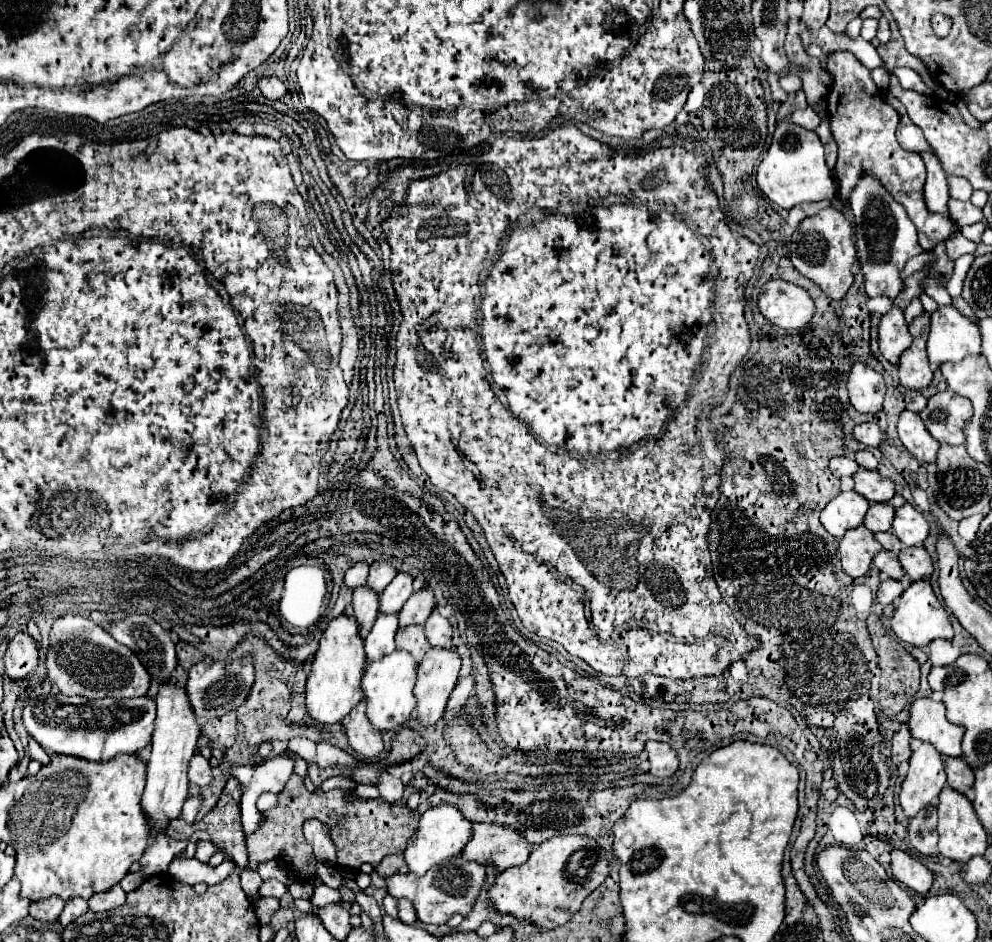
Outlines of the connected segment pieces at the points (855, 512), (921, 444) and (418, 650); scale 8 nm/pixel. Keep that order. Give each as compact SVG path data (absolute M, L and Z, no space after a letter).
M855 490L841 492L821 512L821 524L831 536L841 538L847 530L863 524L867 510L869 510L869 502L861 498L861 494L857 494Z
M903 410L901 416L899 416L897 432L899 432L899 438L901 438L903 446L919 462L933 462L937 458L939 442L927 432L927 428L923 426L923 420L921 420L919 414Z
M409 624L399 628L395 644L401 650L409 650L417 662L421 662L425 652L429 650L429 642L425 638L425 630L421 624Z

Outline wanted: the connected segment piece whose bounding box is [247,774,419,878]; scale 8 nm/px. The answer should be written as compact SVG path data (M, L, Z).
M293 774L285 788L279 792L279 810L267 810L263 812L261 826L255 834L247 836L247 848L249 848L249 868L257 870L261 862L281 858L285 866L291 868L293 874L299 878L309 878L315 874L313 866L309 866L309 860L315 862L311 854L311 846L305 842L301 824L307 818L315 818L329 826L329 836L337 848L337 864L349 866L353 870L359 870L363 862L369 862L371 866L379 866L383 856L387 854L399 854L405 850L411 836L417 832L419 824L419 812L411 810L409 806L399 804L387 804L383 798L379 800L355 800L353 804L345 800L345 796L351 792L345 790L331 790L331 792L309 792L303 784L303 778Z

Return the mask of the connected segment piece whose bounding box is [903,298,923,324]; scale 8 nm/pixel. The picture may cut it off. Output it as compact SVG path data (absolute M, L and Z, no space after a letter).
M913 298L913 302L903 310L903 314L905 314L905 320L907 320L907 324L911 324L919 314L923 314L923 306L921 306L921 302L919 302L919 298Z

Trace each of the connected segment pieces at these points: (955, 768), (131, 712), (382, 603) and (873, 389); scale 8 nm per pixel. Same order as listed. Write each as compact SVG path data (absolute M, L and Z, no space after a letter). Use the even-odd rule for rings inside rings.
M945 758L945 772L947 772L947 784L965 794L973 786L973 770L967 766L963 758Z
M47 694L29 700L23 710L23 724L45 750L85 758L91 762L107 762L123 752L135 754L151 742L155 702L147 696L125 700L89 700L81 696Z
M399 572L391 584L379 596L379 610L385 614L399 612L407 598L413 594L413 576L407 572Z
M857 362L849 374L849 398L857 412L875 414L883 408L885 380L879 372Z

